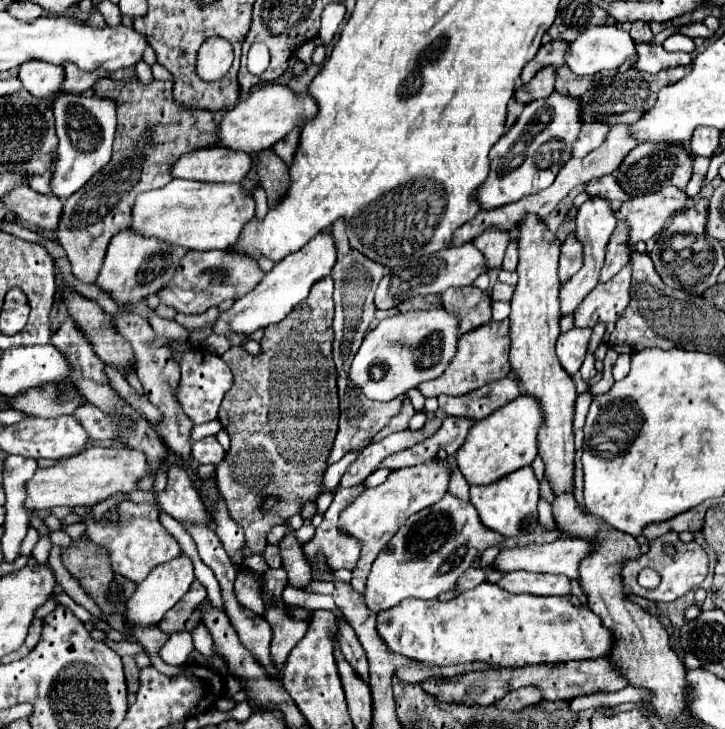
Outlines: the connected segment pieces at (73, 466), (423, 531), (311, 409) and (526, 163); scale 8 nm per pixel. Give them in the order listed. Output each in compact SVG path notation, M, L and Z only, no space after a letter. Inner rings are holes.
M88 447L78 455L62 459L58 465L48 469L36 469L28 481L28 509L52 509L58 505L70 507L92 507L94 503L106 501L116 493L132 493L140 479L150 475L148 459L136 449L128 447Z
M446 493L440 503L408 517L384 551L380 551L372 563L364 599L374 613L390 609L406 597L434 599L440 593L450 591L458 577L472 567L476 557L480 557L488 547L500 547L504 541L504 535L482 525L478 511L470 501L460 501Z
M332 277L320 279L304 303L296 305L280 323L266 327L262 355L252 357L242 347L230 347L222 355L234 373L234 385L224 395L218 419L228 431L232 445L216 469L216 479L228 513L244 529L246 547L252 553L264 553L266 533L270 527L284 523L292 515L300 515L308 501L316 501L324 493L322 479L328 469L328 457L338 431L336 369L332 363L332 285ZM268 495L280 495L280 503L272 511L264 513L260 511L260 503Z
M554 91L546 99L528 103L518 121L506 131L506 135L492 145L490 151L490 175L484 187L480 187L482 209L494 209L508 205L526 195L550 187L560 171L572 159L572 147L582 129L582 105L580 97Z

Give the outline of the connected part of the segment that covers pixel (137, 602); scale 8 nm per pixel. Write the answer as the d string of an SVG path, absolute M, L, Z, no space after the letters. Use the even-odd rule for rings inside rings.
M180 553L178 557L172 559L172 563L162 563L158 567L154 567L150 571L150 575L138 585L136 593L130 597L128 601L128 611L126 611L126 619L132 623L132 625L140 625L140 627L152 627L154 623L158 623L164 613L168 609L172 609L184 595L186 591L190 589L192 581L196 579L194 575L194 565L192 565L192 559L186 555L186 553Z

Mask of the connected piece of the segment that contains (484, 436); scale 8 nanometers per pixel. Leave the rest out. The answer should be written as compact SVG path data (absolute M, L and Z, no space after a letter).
M528 393L518 395L514 401L506 403L496 413L480 419L472 427L464 445L456 453L458 469L462 471L462 475L466 477L468 483L488 485L524 465L530 465L534 461L534 457L538 455L536 437L538 437L542 423L544 423L544 411L542 411L540 403Z

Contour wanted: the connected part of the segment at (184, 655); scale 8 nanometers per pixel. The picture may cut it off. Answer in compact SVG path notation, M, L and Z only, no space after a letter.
M180 631L180 633L170 635L168 643L160 649L160 657L168 665L184 665L192 651L194 651L194 643L192 643L190 633Z

